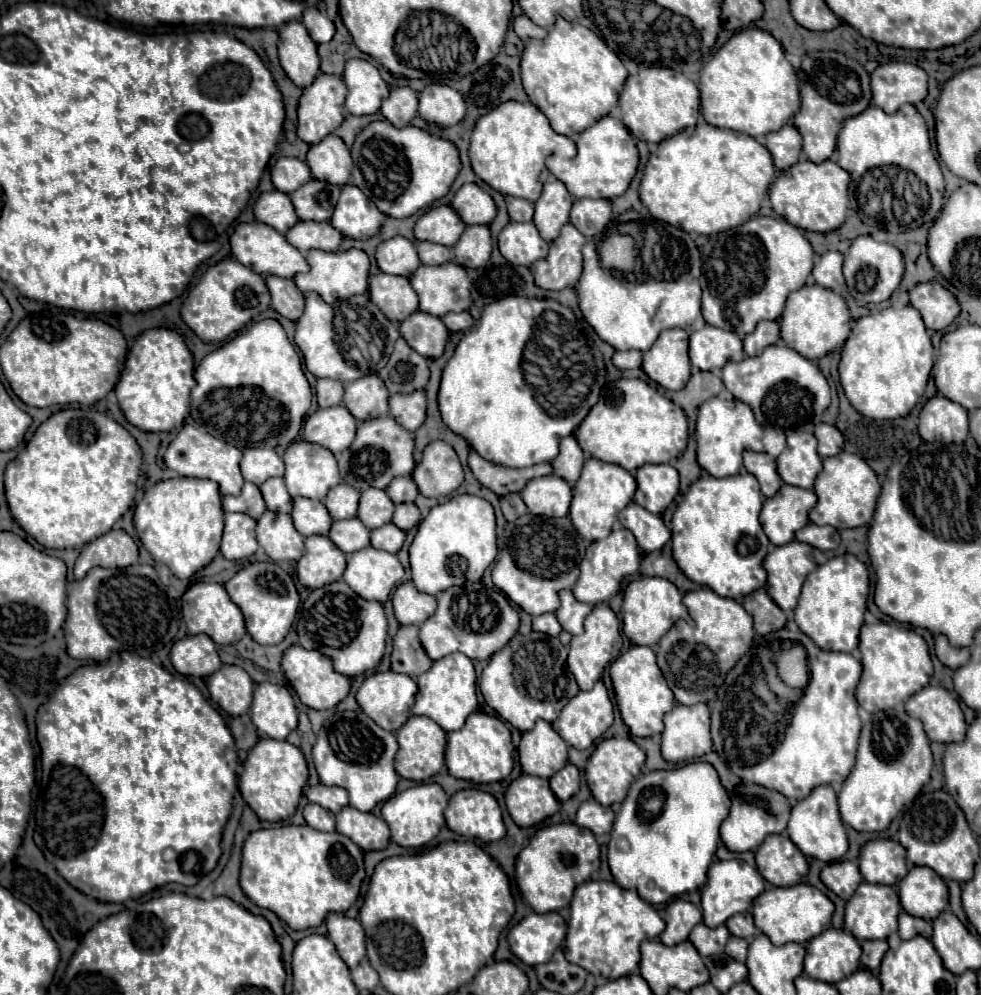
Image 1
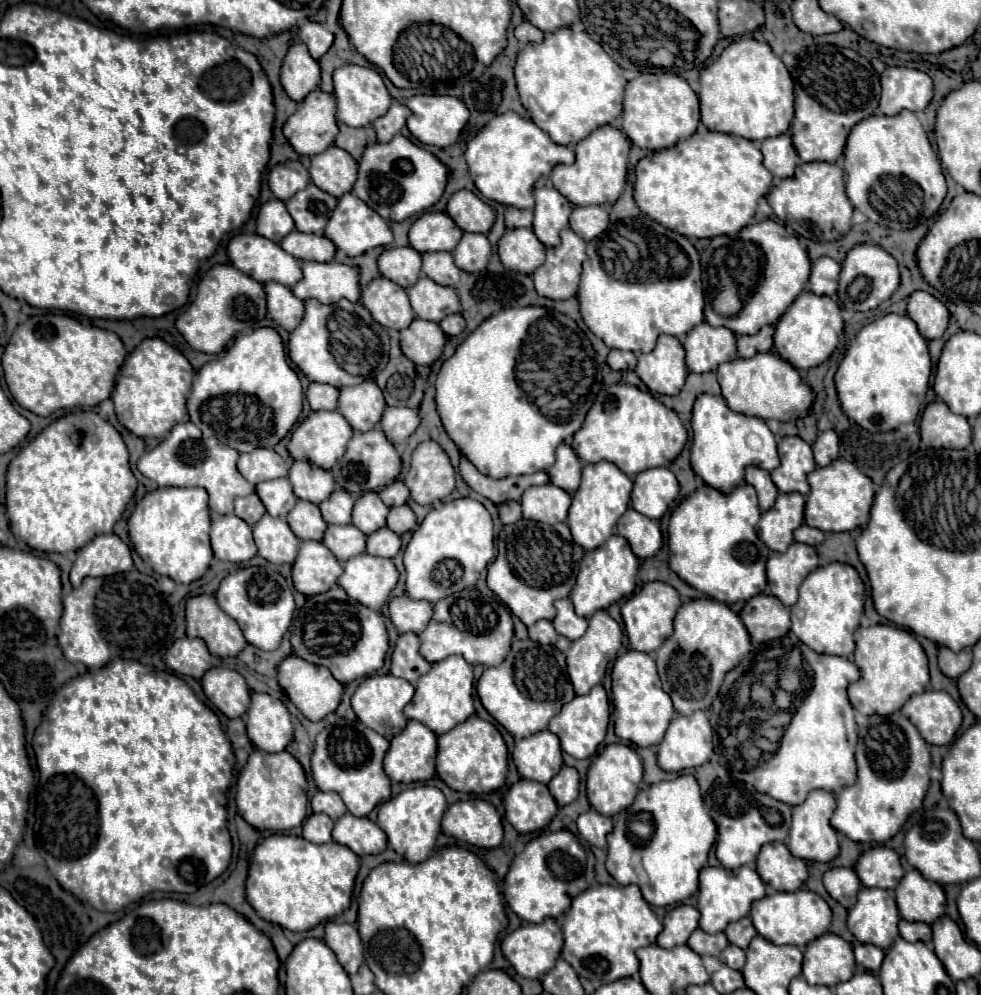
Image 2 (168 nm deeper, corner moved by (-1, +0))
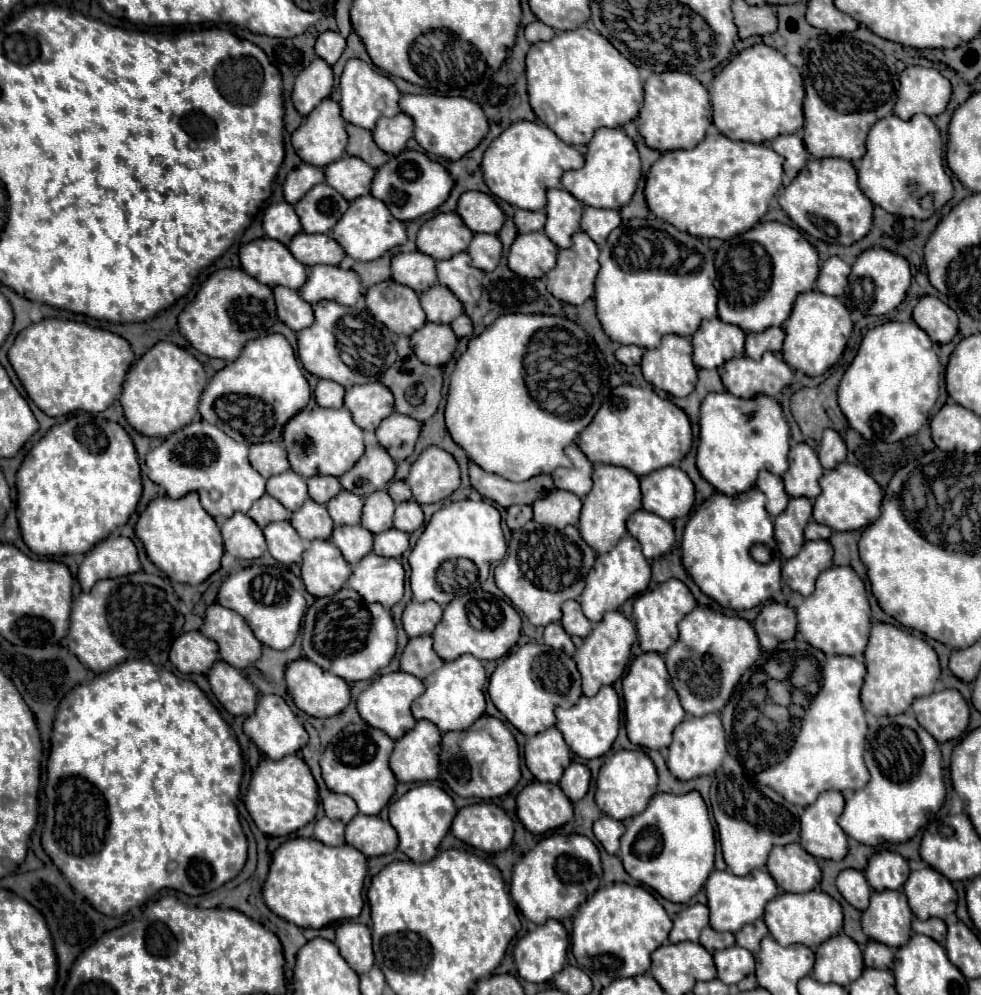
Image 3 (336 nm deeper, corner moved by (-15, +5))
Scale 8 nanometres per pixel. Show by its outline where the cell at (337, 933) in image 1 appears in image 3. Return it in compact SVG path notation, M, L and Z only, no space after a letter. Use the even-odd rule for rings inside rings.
M344 922L336 930L336 946L342 954L342 958L348 962L348 966L356 974L370 972L374 964L374 952L372 952L372 936L370 928L366 924L358 922Z

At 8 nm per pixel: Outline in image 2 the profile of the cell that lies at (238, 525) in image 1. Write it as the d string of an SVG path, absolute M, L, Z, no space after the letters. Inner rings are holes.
M212 515L212 551L214 557L220 561L248 561L256 555L256 545L252 539L252 527L246 525L240 517L230 515Z

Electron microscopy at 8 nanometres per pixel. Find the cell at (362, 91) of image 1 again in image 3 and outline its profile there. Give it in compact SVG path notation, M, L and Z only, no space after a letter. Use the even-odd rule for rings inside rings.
M348 60L348 64L344 66L342 72L342 80L340 80L340 108L342 108L342 118L354 126L366 128L366 130L374 130L376 120L380 116L396 116L400 112L398 108L398 100L400 100L400 92L396 88L396 84L388 78L382 76L380 72L372 70L366 62L362 60Z

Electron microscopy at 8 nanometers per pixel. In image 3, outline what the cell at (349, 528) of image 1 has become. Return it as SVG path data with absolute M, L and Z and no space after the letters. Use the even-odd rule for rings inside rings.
M336 526L332 532L332 542L342 552L348 564L360 562L368 552L372 552L374 534L364 526Z

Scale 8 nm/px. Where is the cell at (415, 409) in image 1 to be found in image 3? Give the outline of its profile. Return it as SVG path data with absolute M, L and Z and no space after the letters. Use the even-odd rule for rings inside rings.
M394 412L380 422L380 428L376 428L376 440L396 462L402 462L412 454L420 430L420 422Z

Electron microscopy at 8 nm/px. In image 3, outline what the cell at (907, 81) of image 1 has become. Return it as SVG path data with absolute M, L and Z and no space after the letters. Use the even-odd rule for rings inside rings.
M908 66L900 74L900 90L894 104L894 114L902 120L910 120L916 114L934 118L946 110L950 98L952 86L938 70Z

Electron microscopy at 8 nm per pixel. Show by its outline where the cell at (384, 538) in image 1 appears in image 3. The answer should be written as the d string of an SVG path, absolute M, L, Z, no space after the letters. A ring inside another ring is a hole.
M390 528L390 530L386 530L386 532L374 536L374 548L372 548L372 550L374 550L378 556L400 558L408 548L410 548L408 534L396 530L396 528Z

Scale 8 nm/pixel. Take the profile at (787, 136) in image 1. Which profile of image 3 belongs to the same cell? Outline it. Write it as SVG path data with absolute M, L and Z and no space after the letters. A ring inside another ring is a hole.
M796 134L778 136L772 140L772 150L784 158L784 174L792 180L808 160L808 152L802 144L802 138Z

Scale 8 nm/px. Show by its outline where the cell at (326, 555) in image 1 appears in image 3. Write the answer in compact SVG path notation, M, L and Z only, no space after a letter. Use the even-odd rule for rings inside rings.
M312 540L302 556L302 582L312 596L334 596L348 580L350 564L330 540Z

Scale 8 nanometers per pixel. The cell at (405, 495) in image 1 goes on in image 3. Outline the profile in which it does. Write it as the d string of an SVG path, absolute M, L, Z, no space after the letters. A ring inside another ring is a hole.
M392 480L392 482L388 484L388 494L390 494L390 498L392 498L396 504L406 502L406 500L412 498L412 492L410 492L410 488L408 488L408 484L406 484L404 480Z

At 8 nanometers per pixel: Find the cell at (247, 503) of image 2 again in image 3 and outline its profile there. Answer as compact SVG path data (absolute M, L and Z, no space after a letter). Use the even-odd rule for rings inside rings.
M264 494L260 500L256 500L256 504L252 504L248 516L260 526L264 528L270 522L280 522L280 520L288 520L288 510L272 496Z

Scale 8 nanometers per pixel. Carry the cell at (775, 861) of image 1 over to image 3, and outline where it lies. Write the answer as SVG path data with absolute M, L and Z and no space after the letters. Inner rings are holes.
M796 842L776 846L768 856L766 868L784 892L810 892L822 878L816 858L808 856Z

